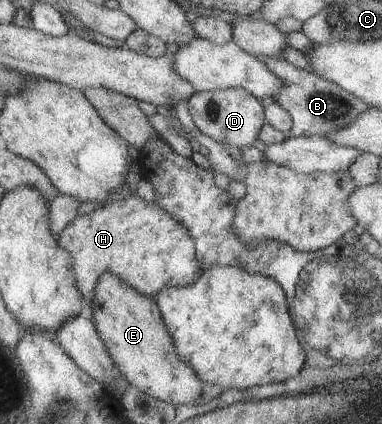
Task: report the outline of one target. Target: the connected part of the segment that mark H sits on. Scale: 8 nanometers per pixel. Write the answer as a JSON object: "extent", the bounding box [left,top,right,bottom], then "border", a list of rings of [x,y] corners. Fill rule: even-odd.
{"extent":[57,194,203,302],"border":[[[137,194],[106,203],[88,214],[77,215],[59,234],[57,240],[72,256],[72,272],[76,278],[76,286],[88,302],[94,298],[96,284],[104,272],[112,272],[114,276],[122,278],[140,294],[156,296],[166,286],[183,287],[195,283],[203,271],[202,264],[196,258],[195,242],[190,232],[182,224],[178,224],[166,210],[162,210],[162,206],[146,201]]]}

